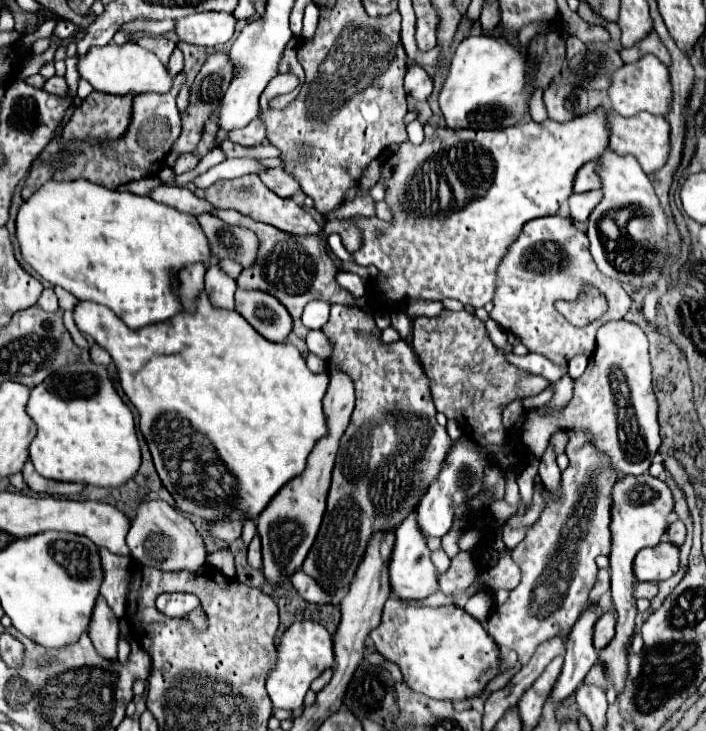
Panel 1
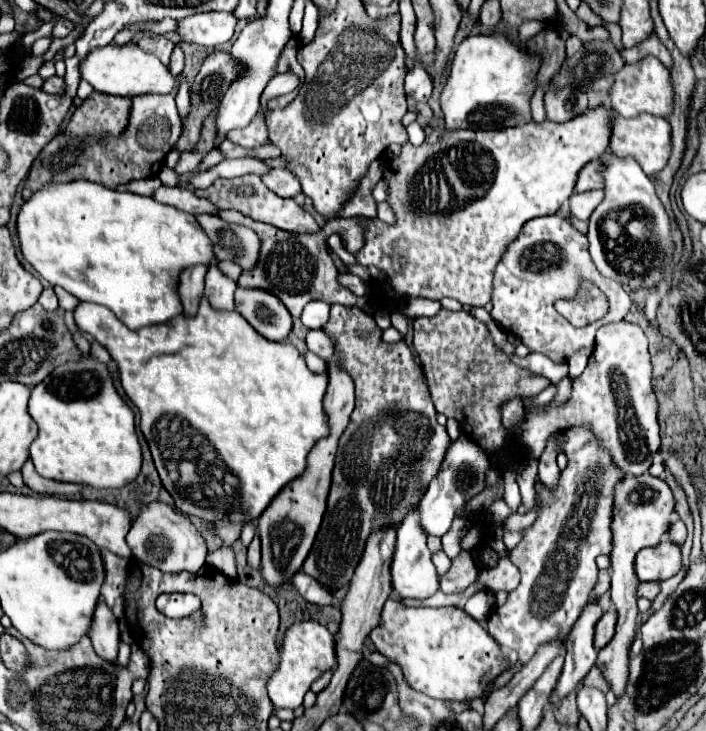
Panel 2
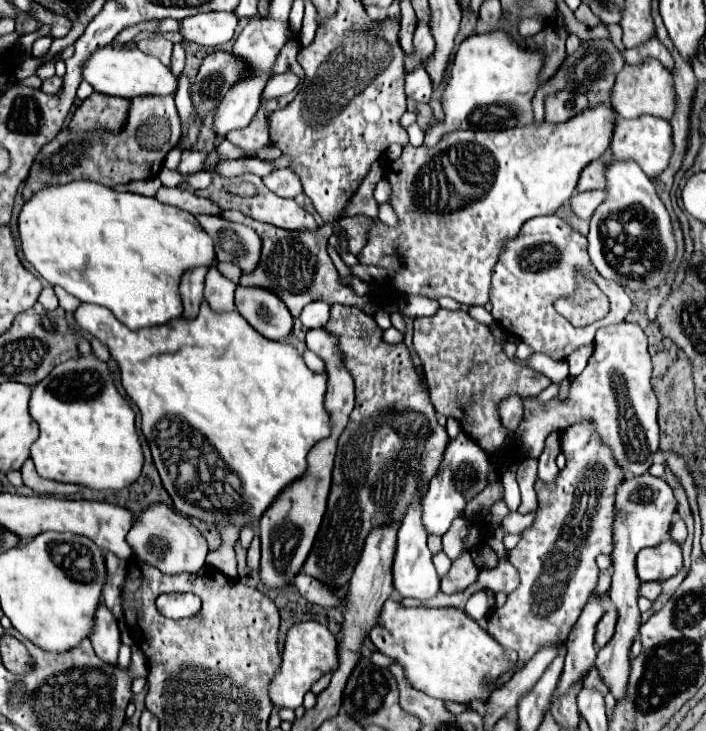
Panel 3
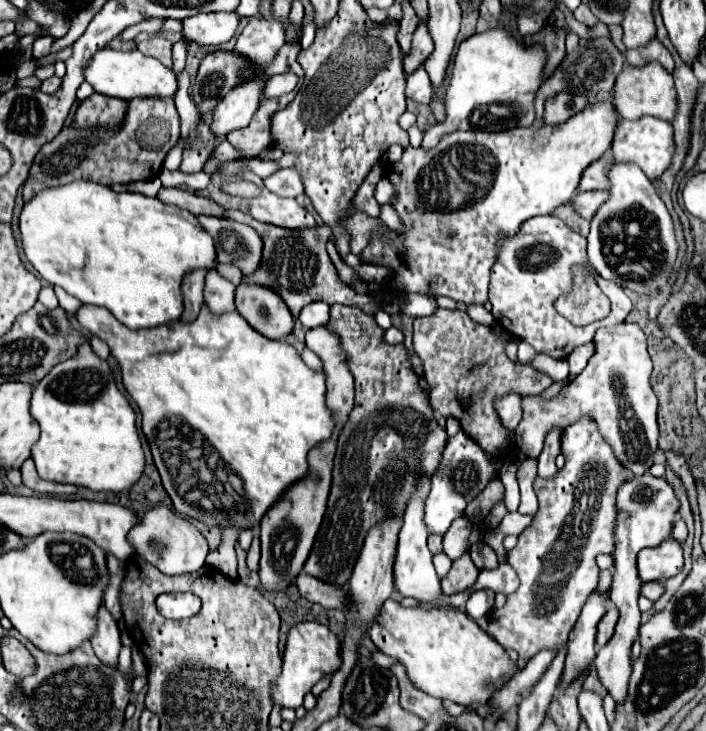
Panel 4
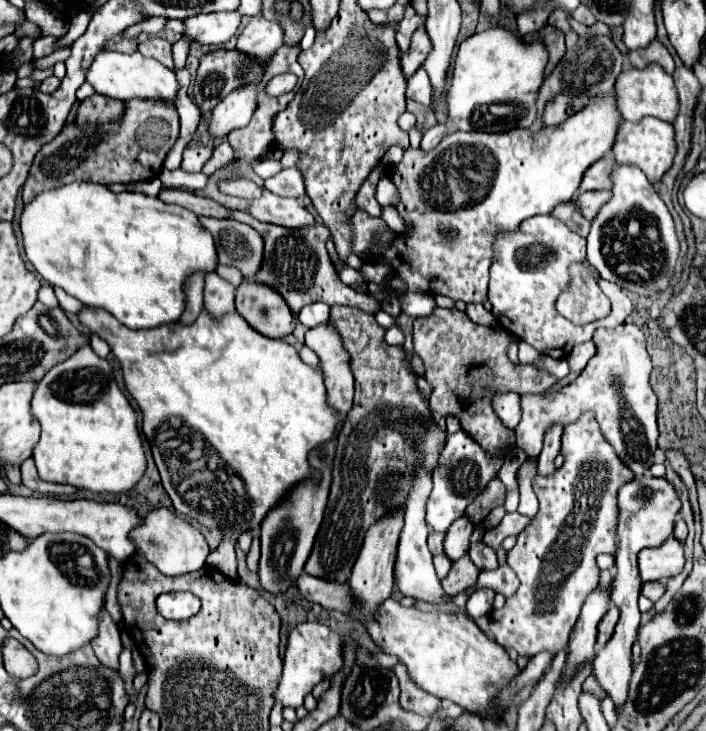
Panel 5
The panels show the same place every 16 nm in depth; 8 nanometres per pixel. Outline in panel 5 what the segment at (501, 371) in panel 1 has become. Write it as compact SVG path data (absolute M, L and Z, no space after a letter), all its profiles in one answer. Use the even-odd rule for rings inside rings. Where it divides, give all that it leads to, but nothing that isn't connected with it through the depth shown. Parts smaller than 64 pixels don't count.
M434 308L430 316L414 320L414 352L424 360L426 380L434 386L430 408L440 416L458 416L462 430L468 432L488 454L496 456L504 456L516 444L516 436L514 430L506 428L494 414L490 406L492 396L498 392L542 394L558 382L546 370L514 366L506 354L512 342L516 342L512 334L474 324L466 312L456 308Z

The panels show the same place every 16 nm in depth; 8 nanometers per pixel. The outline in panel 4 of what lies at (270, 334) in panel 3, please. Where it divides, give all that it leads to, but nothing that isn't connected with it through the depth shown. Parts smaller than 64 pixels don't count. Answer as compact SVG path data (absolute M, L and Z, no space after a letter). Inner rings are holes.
M240 284L236 288L238 314L260 334L272 340L284 340L294 330L294 316L276 292L254 284Z

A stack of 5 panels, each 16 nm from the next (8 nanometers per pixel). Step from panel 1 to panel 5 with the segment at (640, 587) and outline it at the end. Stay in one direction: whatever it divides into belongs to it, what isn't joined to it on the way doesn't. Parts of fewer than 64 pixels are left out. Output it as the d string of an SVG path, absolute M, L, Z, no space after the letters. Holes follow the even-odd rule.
M644 582L644 584L642 584L642 594L644 594L646 598L650 598L652 602L660 600L664 592L666 592L664 582Z

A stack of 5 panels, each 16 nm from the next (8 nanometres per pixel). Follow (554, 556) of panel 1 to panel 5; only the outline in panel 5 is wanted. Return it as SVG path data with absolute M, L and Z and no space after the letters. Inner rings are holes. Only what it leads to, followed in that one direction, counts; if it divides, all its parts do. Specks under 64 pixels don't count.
M584 412L576 422L568 424L568 426L564 428L562 450L560 450L560 454L564 456L562 468L558 468L558 470L556 470L554 474L550 474L550 476L540 476L540 474L536 474L536 478L532 480L532 488L534 488L534 492L536 492L536 496L538 496L538 500L540 500L540 510L538 510L538 514L530 520L530 524L516 536L516 544L514 544L514 548L508 552L508 566L516 572L516 576L518 576L518 580L520 580L520 588L518 588L516 596L512 596L512 600L506 600L506 604L504 604L502 610L496 610L496 612L490 614L490 632L492 632L494 640L496 640L500 646L504 646L504 648L514 648L518 654L524 654L524 656L534 656L534 654L544 652L544 650L556 654L558 650L564 650L564 648L568 646L570 632L572 632L572 628L574 628L574 624L576 624L576 620L578 620L578 616L580 616L580 608L582 608L582 604L584 604L588 592L592 592L592 588L598 586L600 568L598 568L598 564L596 564L596 556L598 556L600 552L614 554L614 552L616 552L616 546L618 546L618 544L616 544L616 528L618 528L618 502L616 502L616 494L618 494L618 488L624 486L626 482L634 480L634 472L626 468L626 464L616 456L614 448L604 440L604 436L602 436L602 432L600 432L600 428L598 428L598 422L596 422L596 418L594 418L592 412Z

